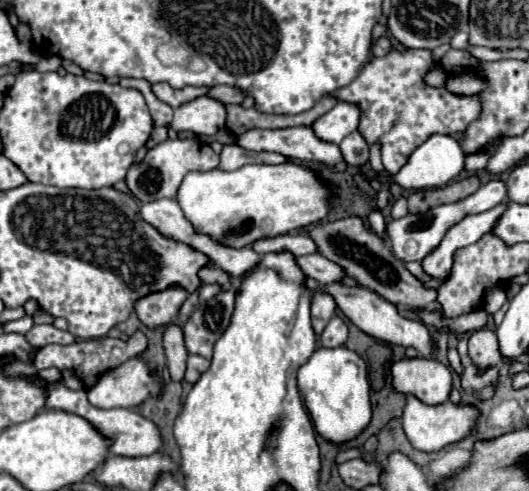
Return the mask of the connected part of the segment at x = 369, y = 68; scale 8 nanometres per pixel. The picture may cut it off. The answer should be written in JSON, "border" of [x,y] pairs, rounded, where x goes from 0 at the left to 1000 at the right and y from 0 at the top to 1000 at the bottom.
{"border":[[[741,100],[730,116],[711,116],[688,132],[681,153],[654,177],[639,181],[631,198],[647,206],[662,206],[681,214],[681,271],[703,291],[722,295],[722,336],[745,360],[775,320],[775,312],[802,291],[813,275],[858,275],[873,271],[885,251],[907,238],[907,206],[904,198],[858,193],[847,181],[805,177],[798,157],[817,136],[828,136],[813,104],[767,100],[764,108]]]}

